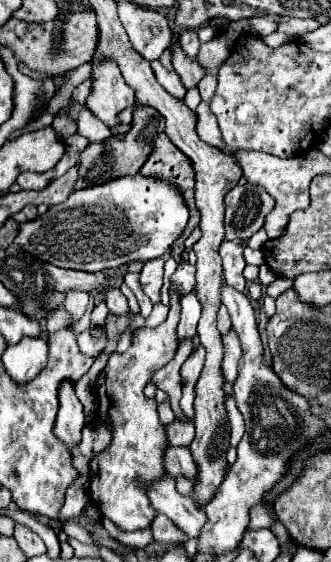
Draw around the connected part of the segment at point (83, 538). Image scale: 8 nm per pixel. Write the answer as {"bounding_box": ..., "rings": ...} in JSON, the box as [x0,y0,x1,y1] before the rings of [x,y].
{"bounding_box":[62,521,93,545],"rings":[[[66,521],[63,524],[62,530],[68,537],[75,538],[88,545],[93,545],[92,538],[90,537],[88,530],[83,526],[73,523],[72,521]]]}

